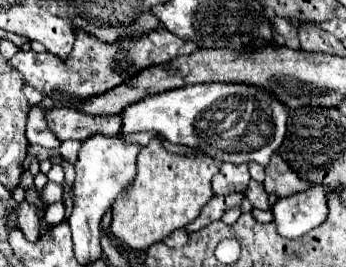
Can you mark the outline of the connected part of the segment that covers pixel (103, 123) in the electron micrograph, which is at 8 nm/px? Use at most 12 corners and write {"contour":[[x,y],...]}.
{"contour":[[54,107],[46,115],[60,141],[114,137],[122,117]]}

